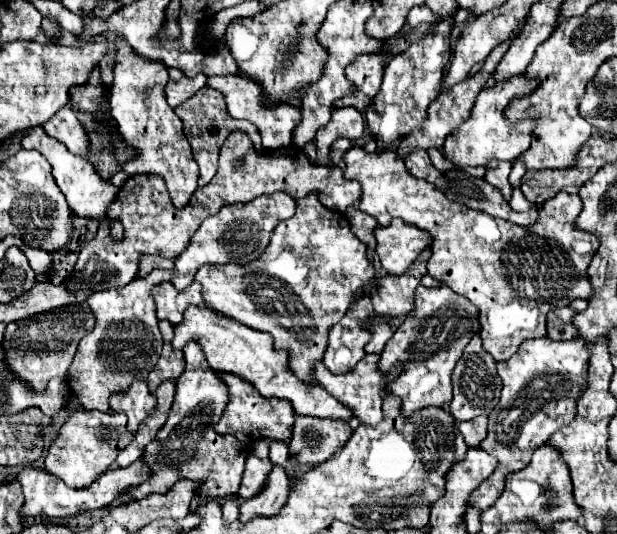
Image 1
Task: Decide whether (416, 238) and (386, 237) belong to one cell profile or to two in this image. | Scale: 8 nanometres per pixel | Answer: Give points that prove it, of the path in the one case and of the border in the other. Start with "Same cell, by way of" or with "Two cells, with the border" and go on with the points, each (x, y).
Same cell, by way of (415, 234), (396, 240)

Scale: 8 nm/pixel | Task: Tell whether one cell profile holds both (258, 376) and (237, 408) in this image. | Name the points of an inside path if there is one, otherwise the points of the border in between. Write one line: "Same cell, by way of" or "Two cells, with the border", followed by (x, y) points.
Two cells, with the border (215, 372), (230, 372), (232, 375), (240, 376), (242, 379), (253, 384), (263, 396), (290, 400), (296, 413)

